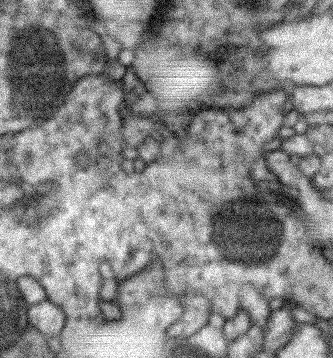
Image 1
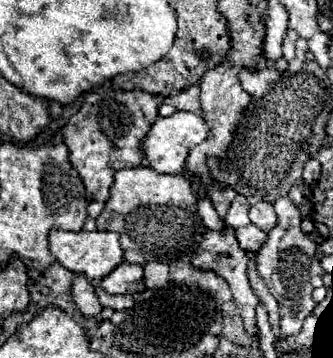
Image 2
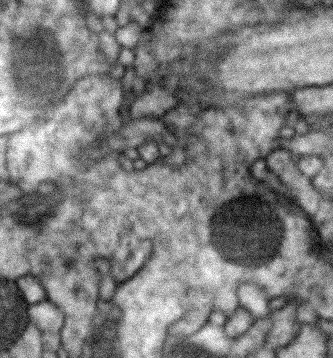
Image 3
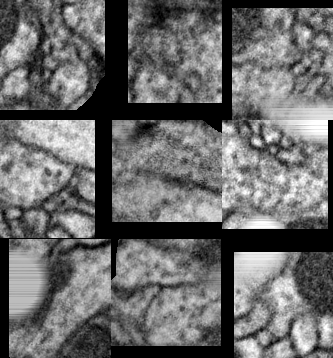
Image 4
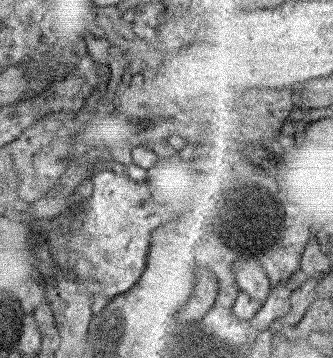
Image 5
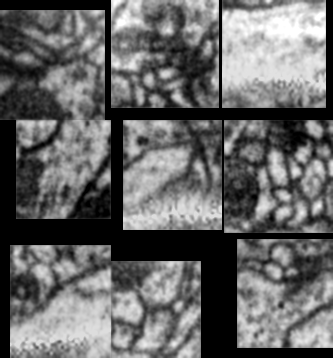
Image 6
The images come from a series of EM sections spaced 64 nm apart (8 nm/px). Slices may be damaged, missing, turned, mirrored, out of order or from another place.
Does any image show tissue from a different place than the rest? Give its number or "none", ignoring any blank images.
2

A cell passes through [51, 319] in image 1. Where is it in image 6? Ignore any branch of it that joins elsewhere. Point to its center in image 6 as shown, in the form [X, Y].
[277, 163]

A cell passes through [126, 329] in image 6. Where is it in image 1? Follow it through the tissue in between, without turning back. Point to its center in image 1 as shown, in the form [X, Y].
[237, 327]

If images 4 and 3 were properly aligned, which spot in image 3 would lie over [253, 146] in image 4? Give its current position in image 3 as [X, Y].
[139, 169]

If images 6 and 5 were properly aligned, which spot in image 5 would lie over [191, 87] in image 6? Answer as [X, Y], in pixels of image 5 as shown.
[70, 227]

